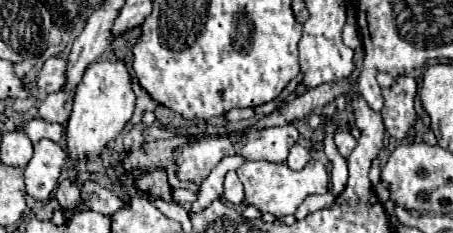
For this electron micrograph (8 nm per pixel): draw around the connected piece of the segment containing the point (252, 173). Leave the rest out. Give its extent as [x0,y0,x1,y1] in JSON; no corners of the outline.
[237,160,329,216]

